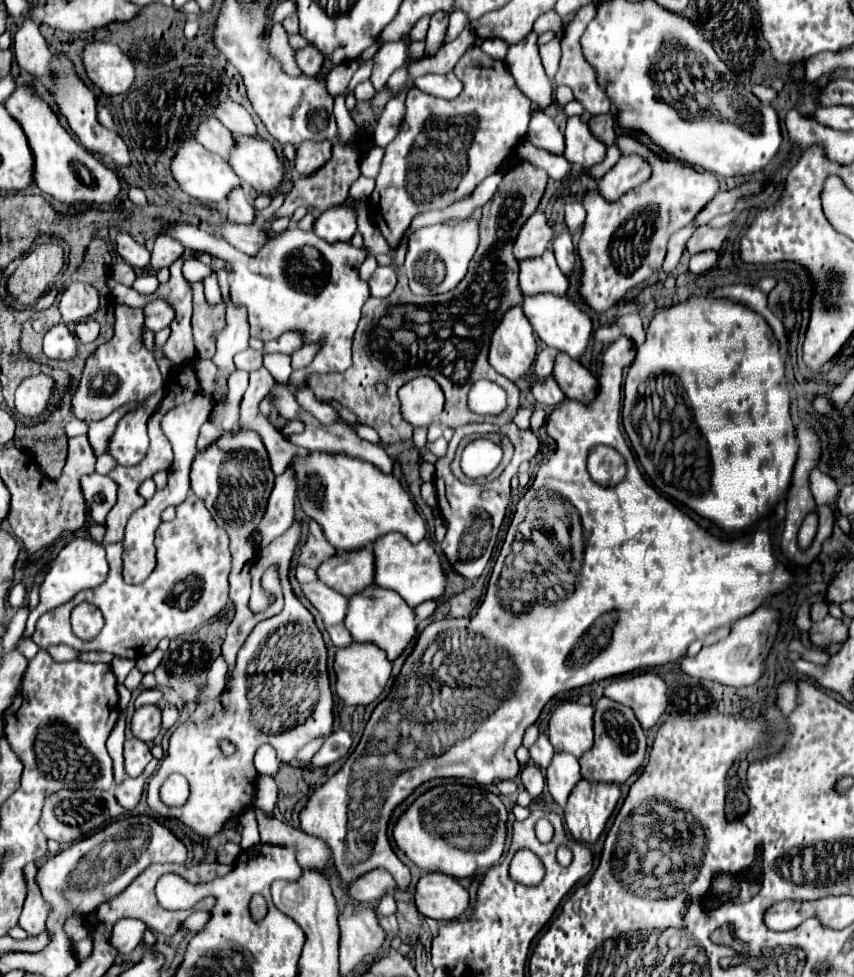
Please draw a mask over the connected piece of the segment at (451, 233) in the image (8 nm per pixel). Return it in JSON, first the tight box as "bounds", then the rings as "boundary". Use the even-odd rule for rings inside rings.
{"bounds":[406,218,478,294],"boundary":[[[468,218],[464,222],[444,222],[428,228],[416,230],[408,240],[408,252],[406,252],[406,276],[410,282],[410,290],[414,294],[444,294],[468,272],[468,264],[476,252],[478,246],[478,222]]]}

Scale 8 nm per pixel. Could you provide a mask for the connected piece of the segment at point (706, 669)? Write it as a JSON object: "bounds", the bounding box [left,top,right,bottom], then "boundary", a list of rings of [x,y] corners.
{"bounds":[680,608,778,688],"boundary":[[[758,608],[754,614],[732,624],[728,638],[724,638],[712,646],[702,648],[694,658],[684,656],[680,660],[680,670],[686,672],[688,676],[716,680],[720,684],[734,686],[734,688],[754,684],[764,672],[762,662],[764,662],[764,658],[772,646],[772,640],[776,636],[776,628],[778,628],[778,624],[776,624],[774,612],[770,612],[768,608]]]}

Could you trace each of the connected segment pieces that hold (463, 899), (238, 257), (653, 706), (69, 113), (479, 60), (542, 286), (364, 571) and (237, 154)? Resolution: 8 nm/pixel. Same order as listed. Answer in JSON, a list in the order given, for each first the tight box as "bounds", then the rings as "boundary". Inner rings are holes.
[{"bounds":[414,872,468,922],"boundary":[[[426,872],[416,884],[414,902],[424,918],[446,922],[458,918],[468,908],[468,892],[452,876]]]},{"bounds":[172,224,370,372],"boundary":[[[174,224],[172,236],[180,240],[188,250],[200,250],[200,252],[210,252],[216,250],[216,256],[226,260],[232,266],[232,282],[230,282],[230,294],[232,302],[236,306],[244,306],[248,310],[248,324],[250,324],[250,336],[258,338],[262,342],[276,340],[284,332],[300,332],[304,338],[304,344],[320,344],[320,352],[316,352],[316,358],[312,364],[302,372],[346,372],[352,364],[352,336],[356,332],[358,320],[360,320],[360,308],[364,302],[370,298],[368,284],[362,282],[358,270],[362,262],[368,256],[368,248],[354,248],[350,242],[336,242],[328,244],[326,240],[318,238],[314,232],[304,232],[298,226],[286,228],[282,234],[276,234],[264,244],[260,250],[260,256],[246,256],[232,248],[230,244],[222,242],[222,238],[214,232],[206,232],[202,228],[190,226],[190,224]]]},{"bounds":[604,672,668,730],"boundary":[[[640,672],[634,676],[616,678],[604,688],[604,694],[632,708],[644,730],[658,722],[668,702],[666,684],[654,672]]]},{"bounds":[52,58,130,166],"boundary":[[[60,58],[60,60],[58,60],[58,68],[56,68],[56,76],[54,76],[52,94],[54,94],[54,98],[56,98],[56,104],[60,106],[60,112],[66,114],[72,132],[78,136],[78,140],[80,140],[92,154],[110,158],[110,160],[114,160],[116,164],[122,164],[122,166],[128,166],[128,164],[130,164],[130,154],[128,154],[128,148],[126,148],[124,140],[122,140],[116,132],[106,130],[106,128],[102,128],[102,126],[98,124],[98,120],[96,120],[96,96],[92,94],[92,90],[88,90],[88,88],[72,74],[72,66],[70,66],[70,62],[68,62],[66,58]]]},{"bounds":[370,48,532,246],"boundary":[[[480,48],[464,54],[454,66],[454,74],[464,82],[464,90],[454,100],[442,100],[420,90],[410,90],[406,96],[406,114],[398,136],[386,146],[382,168],[376,178],[376,188],[370,196],[370,212],[380,232],[390,246],[396,246],[410,222],[428,208],[448,208],[466,198],[490,174],[498,172],[504,158],[510,158],[516,146],[524,140],[530,120],[532,102],[516,88],[512,74],[502,60],[486,56]]]},{"bounds":[518,248,568,296],"boundary":[[[548,248],[542,256],[534,256],[518,262],[518,284],[522,294],[532,296],[538,292],[552,292],[558,296],[566,294],[568,280],[560,272],[554,252]]]},{"bounds":[316,548,374,596],"boundary":[[[356,548],[356,552],[336,552],[332,560],[326,560],[324,564],[320,564],[320,568],[316,568],[316,574],[332,590],[344,596],[352,596],[352,594],[362,592],[368,584],[374,582],[374,556],[370,548]]]},{"bounds":[228,132,286,194],"boundary":[[[238,132],[232,136],[238,144],[232,150],[228,164],[236,176],[260,194],[274,194],[286,174],[286,166],[278,160],[272,144],[258,136],[240,136]]]}]

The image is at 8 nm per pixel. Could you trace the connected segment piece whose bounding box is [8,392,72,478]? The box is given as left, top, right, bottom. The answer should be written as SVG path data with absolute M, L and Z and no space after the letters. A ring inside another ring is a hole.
M69 392L62 395L56 410L32 426L18 424L16 437L8 442L8 445L15 445L18 448L46 452L46 460L36 460L36 462L40 464L40 470L52 478L60 476L66 460L64 452L66 452L68 440L64 436L64 426L72 420L71 399L72 394Z

